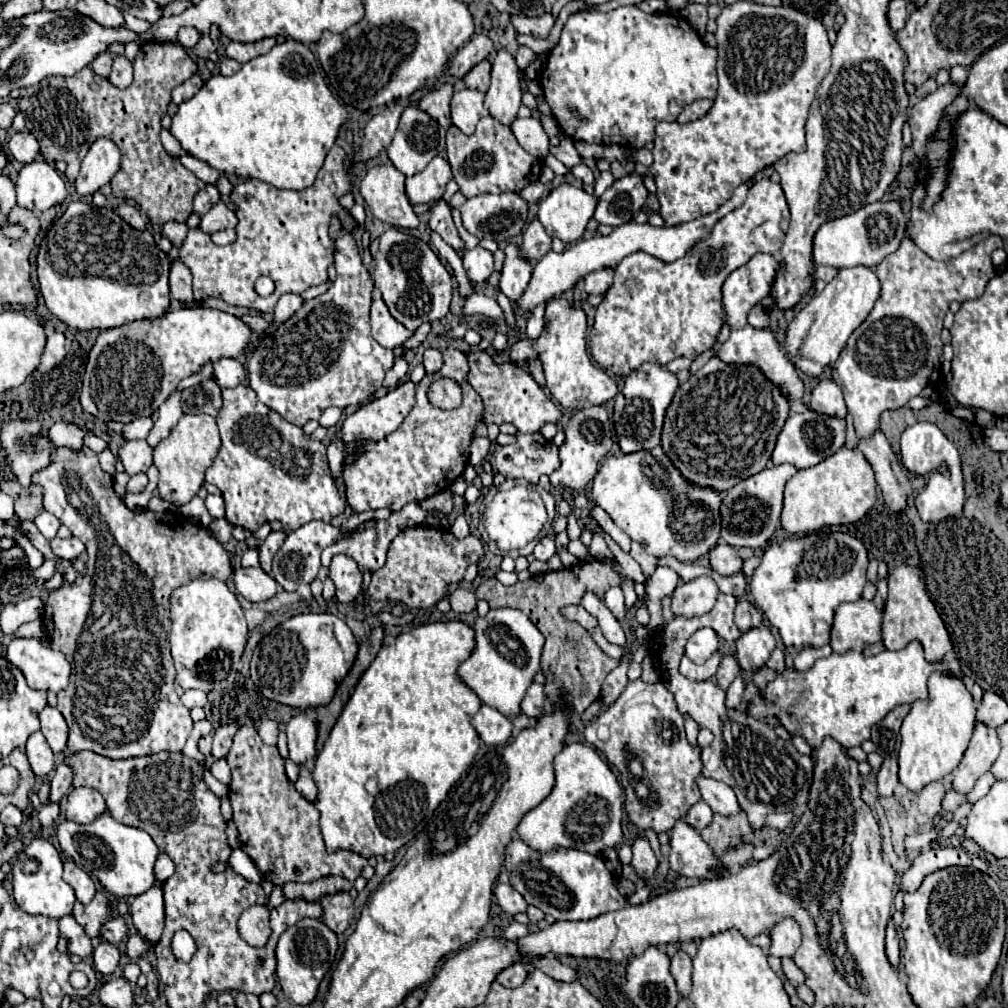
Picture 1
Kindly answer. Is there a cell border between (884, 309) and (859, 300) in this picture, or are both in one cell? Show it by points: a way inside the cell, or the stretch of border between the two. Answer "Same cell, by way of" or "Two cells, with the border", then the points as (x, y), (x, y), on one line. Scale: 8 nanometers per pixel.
Two cells, with the border (831, 366), (836, 362), (840, 353), (845, 350), (850, 335), (868, 317), (876, 301), (880, 298), (881, 283), (876, 275), (875, 268)

